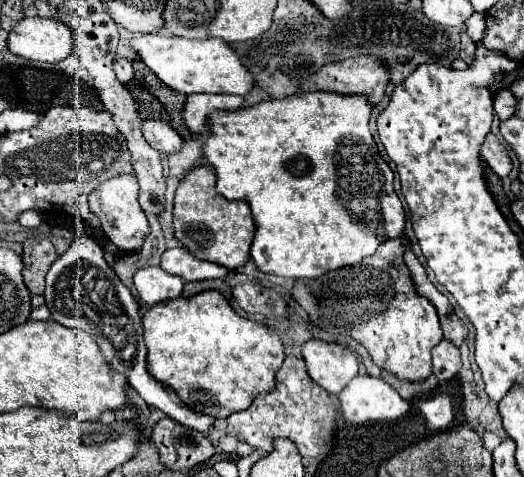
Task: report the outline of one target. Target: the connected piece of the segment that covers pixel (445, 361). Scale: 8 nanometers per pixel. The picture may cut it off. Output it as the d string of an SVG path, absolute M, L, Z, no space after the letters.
M447 340L437 344L433 348L433 374L439 382L445 382L453 378L461 370L461 358L459 348Z

